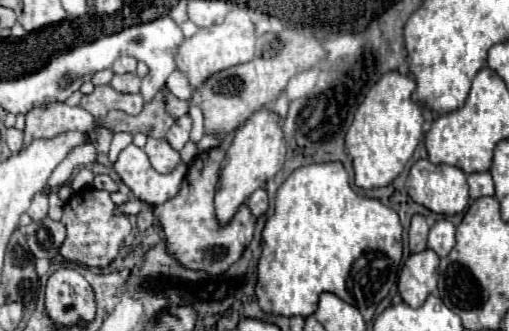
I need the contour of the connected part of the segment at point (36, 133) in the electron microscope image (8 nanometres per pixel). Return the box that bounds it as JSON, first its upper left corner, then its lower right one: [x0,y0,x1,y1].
[24,103,94,145]

